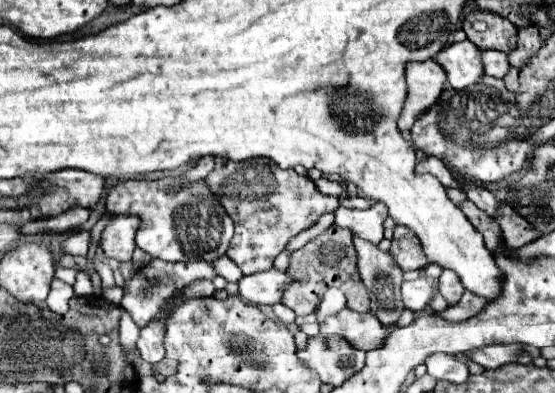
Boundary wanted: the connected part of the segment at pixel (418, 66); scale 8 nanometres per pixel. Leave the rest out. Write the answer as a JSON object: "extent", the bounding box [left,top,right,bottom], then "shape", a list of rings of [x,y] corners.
{"extent":[398,60,446,132],"shape":[[[434,60],[408,62],[406,84],[408,96],[398,118],[398,128],[402,132],[410,130],[410,126],[418,118],[418,114],[422,114],[422,110],[428,110],[430,106],[434,106],[434,102],[438,102],[438,94],[446,86],[446,74],[442,66],[438,66]]]}

